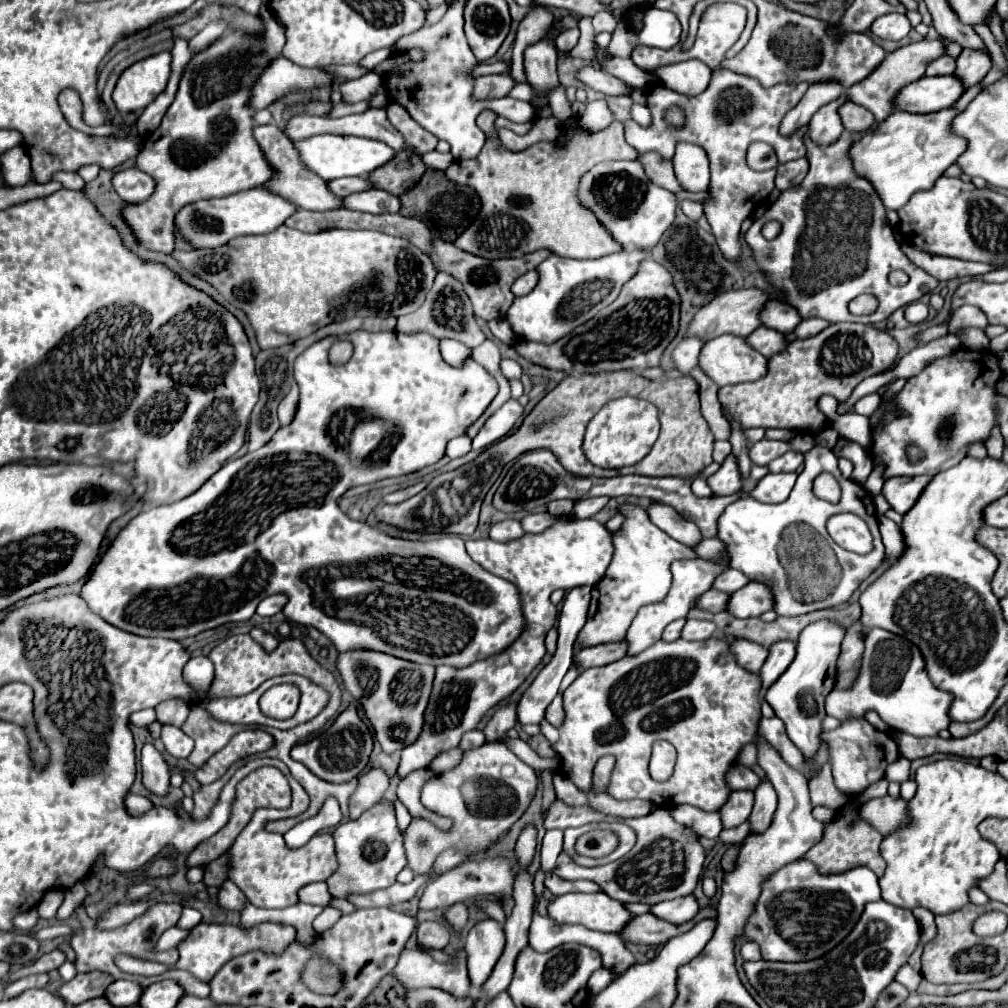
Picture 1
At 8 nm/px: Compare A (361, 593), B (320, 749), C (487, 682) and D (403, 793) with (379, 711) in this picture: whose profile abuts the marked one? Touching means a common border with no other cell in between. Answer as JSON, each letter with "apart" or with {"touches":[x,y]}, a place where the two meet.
{"A":{"touches":[389,655]},"B":{"touches":[366,719]},"C":{"touches":[425,712]},"D":"apart"}

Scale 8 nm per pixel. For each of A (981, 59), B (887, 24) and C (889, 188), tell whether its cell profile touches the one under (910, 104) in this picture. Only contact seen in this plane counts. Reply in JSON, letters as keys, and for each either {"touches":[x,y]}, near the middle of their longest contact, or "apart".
{"A":{"touches":[960,79]},"B":"apart","C":{"touches":[923,112]}}

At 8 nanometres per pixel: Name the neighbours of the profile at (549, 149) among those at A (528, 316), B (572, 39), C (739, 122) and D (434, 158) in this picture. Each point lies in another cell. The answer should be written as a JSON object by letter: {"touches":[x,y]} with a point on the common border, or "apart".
{"A":{"touches":[586,258]},"B":"apart","C":{"touches":[627,140]},"D":{"touches":[449,164]}}

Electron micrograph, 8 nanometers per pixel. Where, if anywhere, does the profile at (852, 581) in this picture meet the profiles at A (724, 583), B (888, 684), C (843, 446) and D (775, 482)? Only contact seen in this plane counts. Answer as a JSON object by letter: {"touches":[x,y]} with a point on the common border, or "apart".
{"A":{"touches":[741,571]},"B":"apart","C":{"touches":[855,481]},"D":{"touches":[780,501]}}

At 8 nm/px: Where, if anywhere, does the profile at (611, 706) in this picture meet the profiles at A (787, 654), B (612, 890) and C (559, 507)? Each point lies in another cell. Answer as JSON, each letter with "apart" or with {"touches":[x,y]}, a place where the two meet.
{"A":{"touches":[760,682]},"B":{"touches":[662,806]},"C":"apart"}

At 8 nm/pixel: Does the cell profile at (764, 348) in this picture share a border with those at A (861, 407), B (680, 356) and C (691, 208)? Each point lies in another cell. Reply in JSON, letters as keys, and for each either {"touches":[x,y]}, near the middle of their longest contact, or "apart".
{"A":"apart","B":"apart","C":"apart"}

